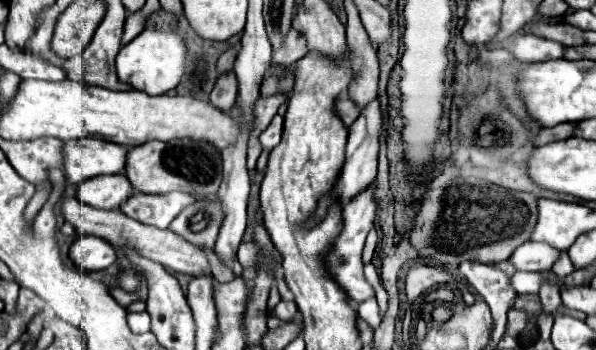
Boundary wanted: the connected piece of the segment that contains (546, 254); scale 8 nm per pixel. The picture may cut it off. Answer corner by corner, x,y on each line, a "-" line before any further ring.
526,241
512,253
508,261
514,265
516,271
544,271
552,267
558,255
558,249
548,249
548,245

